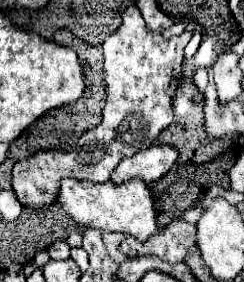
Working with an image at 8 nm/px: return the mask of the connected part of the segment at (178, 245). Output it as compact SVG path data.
M174 219L162 233L152 235L146 243L136 241L134 237L126 237L120 243L120 251L126 257L146 257L146 255L156 255L162 261L168 263L180 263L188 249L194 247L196 243L196 225L184 221L184 219Z

